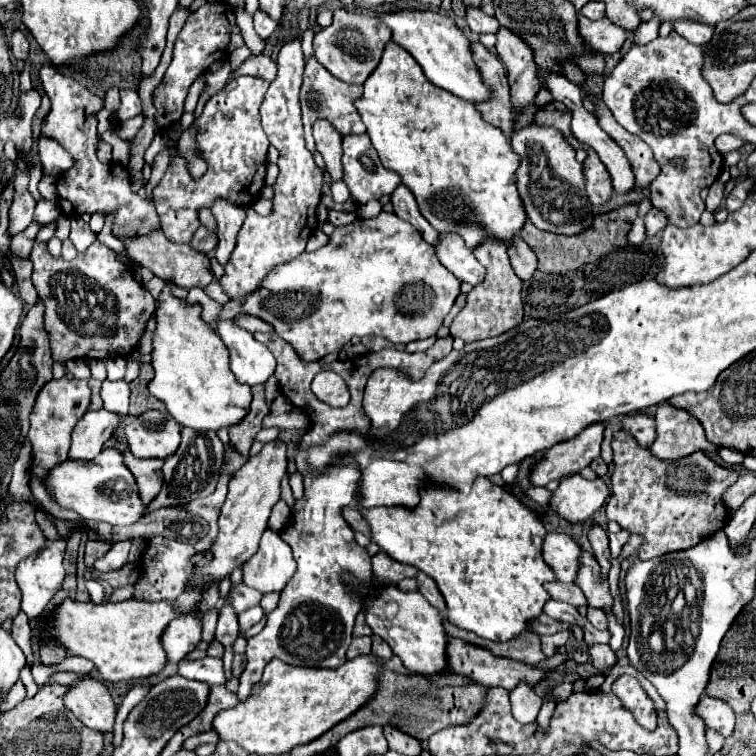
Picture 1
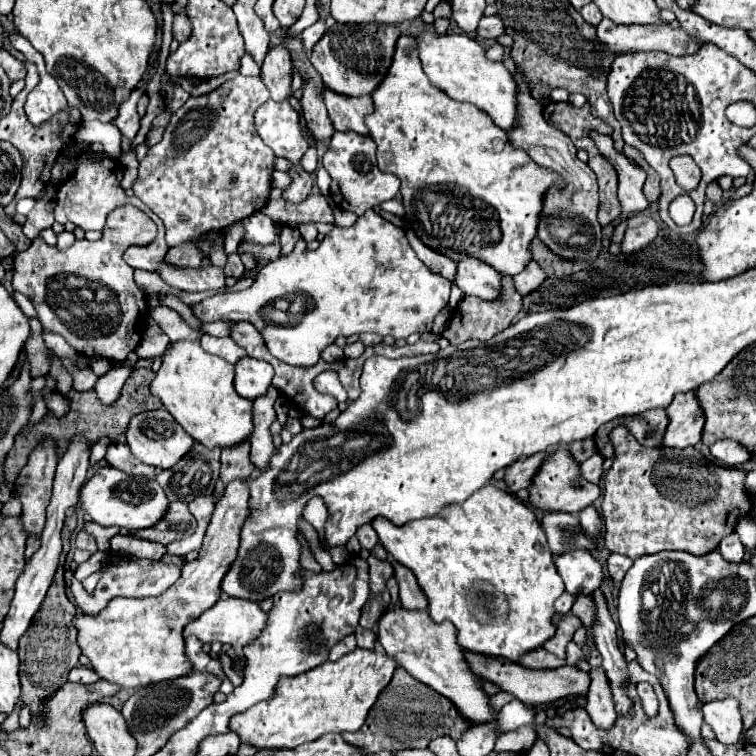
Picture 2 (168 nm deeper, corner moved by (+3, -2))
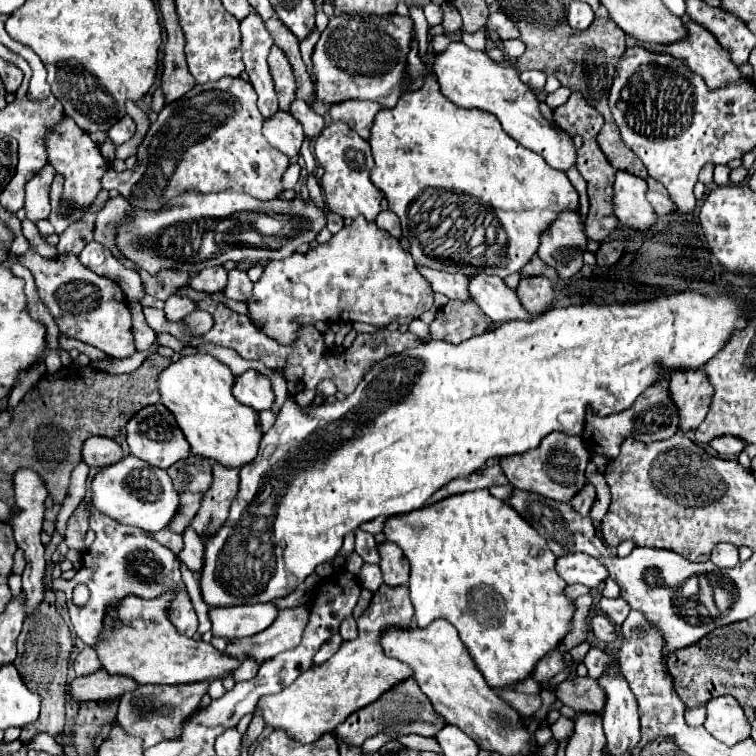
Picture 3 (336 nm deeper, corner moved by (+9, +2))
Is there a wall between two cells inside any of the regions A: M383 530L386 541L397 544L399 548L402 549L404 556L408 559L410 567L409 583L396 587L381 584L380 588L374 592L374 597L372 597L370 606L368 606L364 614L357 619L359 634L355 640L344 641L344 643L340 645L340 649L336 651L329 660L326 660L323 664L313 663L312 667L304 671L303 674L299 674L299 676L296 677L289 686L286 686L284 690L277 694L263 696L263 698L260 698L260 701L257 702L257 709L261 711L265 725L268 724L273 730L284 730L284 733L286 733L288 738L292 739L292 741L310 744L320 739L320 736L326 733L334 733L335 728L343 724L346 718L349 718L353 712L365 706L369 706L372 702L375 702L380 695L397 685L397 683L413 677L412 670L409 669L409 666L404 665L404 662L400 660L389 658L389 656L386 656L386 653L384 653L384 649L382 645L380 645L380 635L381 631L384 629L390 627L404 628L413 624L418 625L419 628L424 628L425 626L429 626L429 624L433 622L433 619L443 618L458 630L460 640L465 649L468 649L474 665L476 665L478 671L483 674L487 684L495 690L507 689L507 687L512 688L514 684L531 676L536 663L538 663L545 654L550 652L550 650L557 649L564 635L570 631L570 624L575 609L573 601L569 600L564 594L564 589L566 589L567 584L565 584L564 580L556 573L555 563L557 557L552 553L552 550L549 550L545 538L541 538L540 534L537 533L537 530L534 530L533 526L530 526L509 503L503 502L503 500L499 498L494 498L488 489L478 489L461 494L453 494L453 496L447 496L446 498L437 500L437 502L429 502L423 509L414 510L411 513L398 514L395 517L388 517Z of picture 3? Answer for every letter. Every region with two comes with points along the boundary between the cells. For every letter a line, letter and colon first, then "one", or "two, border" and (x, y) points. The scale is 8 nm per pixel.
A: two, border (407, 584), (409, 598), (414, 610), (414, 623)

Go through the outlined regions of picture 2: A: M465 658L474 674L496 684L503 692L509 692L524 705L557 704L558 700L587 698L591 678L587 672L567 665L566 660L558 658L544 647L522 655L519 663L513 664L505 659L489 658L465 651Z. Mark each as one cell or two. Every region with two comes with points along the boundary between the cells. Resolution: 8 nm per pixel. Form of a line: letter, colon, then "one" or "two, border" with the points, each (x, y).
A: two, border (519, 662), (521, 665), (531, 669), (550, 669), (566, 665)

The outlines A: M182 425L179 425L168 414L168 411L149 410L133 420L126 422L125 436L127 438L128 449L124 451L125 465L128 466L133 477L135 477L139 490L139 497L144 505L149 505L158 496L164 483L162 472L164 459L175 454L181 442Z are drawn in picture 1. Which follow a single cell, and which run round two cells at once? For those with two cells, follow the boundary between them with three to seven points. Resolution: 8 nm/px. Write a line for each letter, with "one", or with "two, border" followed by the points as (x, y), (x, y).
A: two, border (127, 449), (138, 458), (163, 459)

